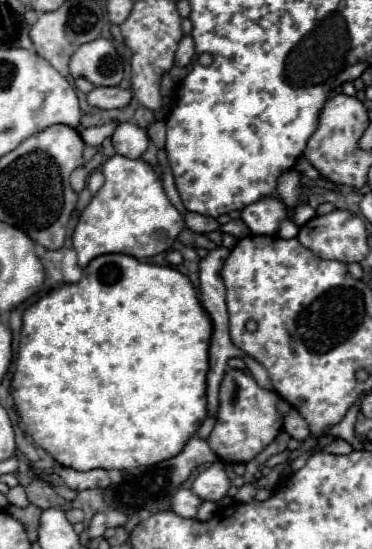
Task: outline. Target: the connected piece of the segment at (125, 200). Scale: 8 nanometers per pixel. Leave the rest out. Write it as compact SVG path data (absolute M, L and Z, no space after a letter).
M114 155L102 165L102 173L106 181L80 213L72 235L78 265L84 269L94 257L104 253L124 253L136 259L148 259L168 251L178 233L184 229L184 219L166 197L162 181L152 167L142 159Z

